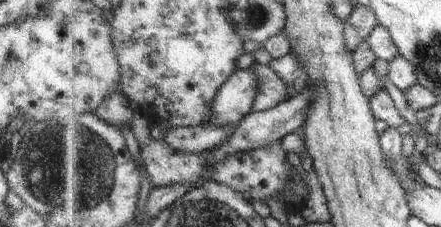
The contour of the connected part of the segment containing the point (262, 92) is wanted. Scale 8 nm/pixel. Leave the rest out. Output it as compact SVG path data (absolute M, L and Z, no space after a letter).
M255 62L250 68L255 73L258 84L253 104L254 113L267 111L286 100L288 86L270 65Z

